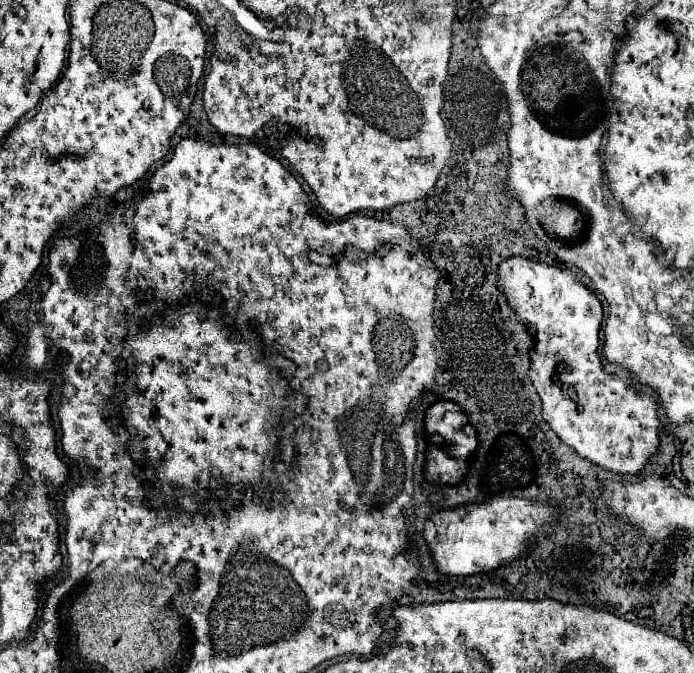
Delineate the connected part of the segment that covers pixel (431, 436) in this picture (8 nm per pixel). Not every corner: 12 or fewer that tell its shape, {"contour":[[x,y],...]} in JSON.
{"contour":[[451,401],[425,411],[425,479],[455,485],[477,433]]}

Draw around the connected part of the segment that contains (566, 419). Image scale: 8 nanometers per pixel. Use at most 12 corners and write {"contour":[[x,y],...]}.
{"contour":[[499,263],[535,335],[543,419],[581,457],[639,473],[655,401],[597,355],[603,307],[573,269]]}

